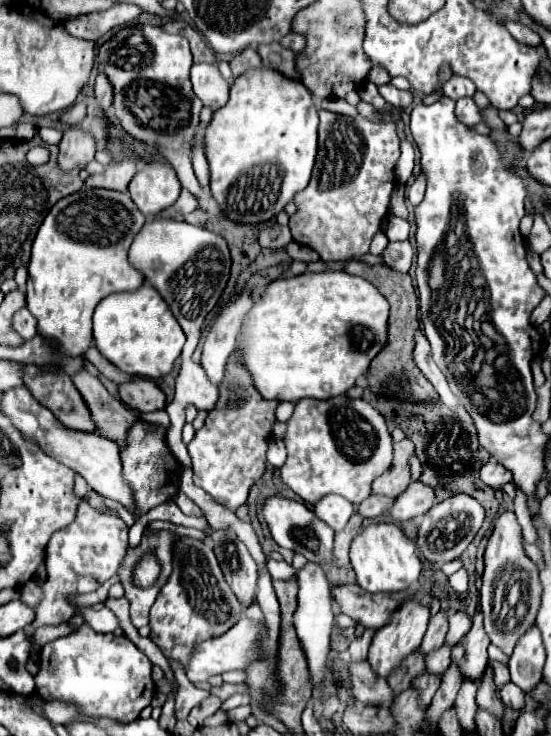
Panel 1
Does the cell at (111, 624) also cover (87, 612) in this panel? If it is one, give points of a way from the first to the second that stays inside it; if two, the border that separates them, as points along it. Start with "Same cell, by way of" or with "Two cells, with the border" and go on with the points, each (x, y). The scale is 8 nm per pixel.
Same cell, by way of (99, 623)

